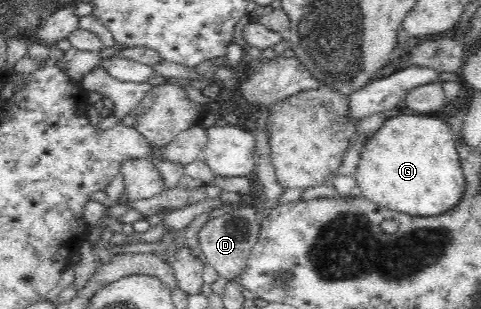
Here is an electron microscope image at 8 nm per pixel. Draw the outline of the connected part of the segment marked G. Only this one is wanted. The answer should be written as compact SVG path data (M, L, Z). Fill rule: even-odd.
M402 114L385 119L384 122L371 134L367 136L366 141L362 144L360 151L358 151L359 162L354 173L354 178L358 184L358 192L368 198L370 201L380 207L387 207L391 210L396 210L405 214L410 214L416 217L424 217L429 215L441 214L443 211L452 209L452 206L457 204L459 197L462 195L464 189L465 176L461 169L461 160L459 151L457 150L457 142L455 142L455 133L451 129L451 124L443 122L434 115L430 114Z

